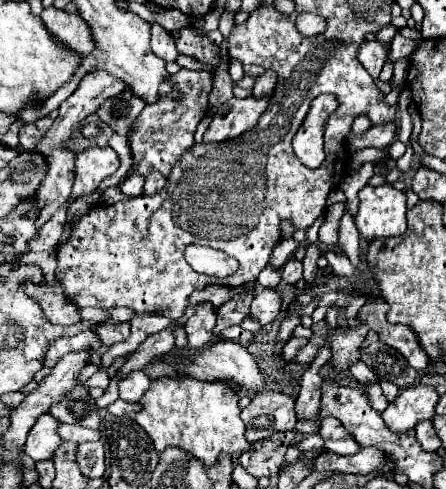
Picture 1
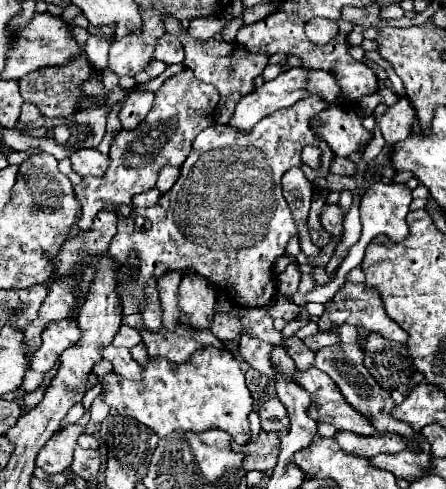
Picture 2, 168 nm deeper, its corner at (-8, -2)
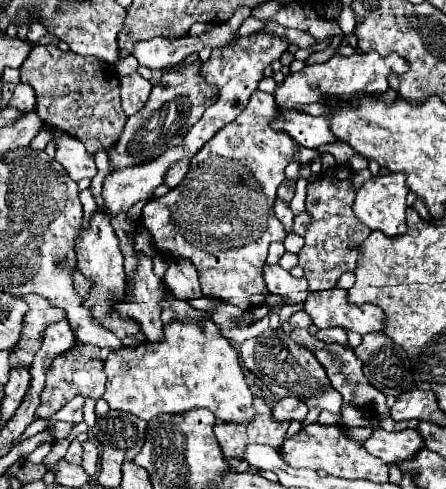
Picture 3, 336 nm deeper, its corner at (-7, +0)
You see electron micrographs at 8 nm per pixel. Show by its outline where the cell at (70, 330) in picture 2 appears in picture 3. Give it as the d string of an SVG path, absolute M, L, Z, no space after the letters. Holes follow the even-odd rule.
M25 296L23 298L29 306L23 318L21 328L21 340L13 352L9 352L9 366L27 366L35 352L41 348L43 342L43 328L51 322L59 322L65 318L65 312L59 308L53 308L45 298L41 296Z

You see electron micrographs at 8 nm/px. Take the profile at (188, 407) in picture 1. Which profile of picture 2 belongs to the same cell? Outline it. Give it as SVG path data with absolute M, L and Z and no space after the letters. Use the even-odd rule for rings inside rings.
M198 350L188 362L172 366L164 358L150 358L150 364L142 368L142 382L132 382L118 378L116 372L110 372L102 378L104 384L104 402L118 410L122 416L132 416L138 422L152 428L160 438L172 432L206 432L206 430L224 430L232 436L236 444L246 444L250 440L250 422L248 414L252 412L252 394L246 386L244 374L240 372L238 362L230 350Z

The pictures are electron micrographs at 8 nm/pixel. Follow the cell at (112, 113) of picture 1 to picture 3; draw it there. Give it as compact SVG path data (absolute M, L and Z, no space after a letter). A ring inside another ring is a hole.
M131 74L131 76L123 76L121 78L121 100L123 100L123 112L127 116L133 116L135 112L139 112L145 102L149 100L151 94L151 84L141 78L139 74Z

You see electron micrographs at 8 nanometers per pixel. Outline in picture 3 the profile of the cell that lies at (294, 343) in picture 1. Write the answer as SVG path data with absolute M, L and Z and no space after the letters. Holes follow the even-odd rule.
M325 328L325 330L319 330L315 334L315 338L323 340L327 344L343 344L345 348L349 346L347 344L347 330L343 330L343 328Z

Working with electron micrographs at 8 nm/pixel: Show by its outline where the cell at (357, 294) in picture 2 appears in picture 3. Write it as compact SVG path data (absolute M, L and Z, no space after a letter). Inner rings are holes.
M341 288L309 292L305 300L305 312L313 318L313 324L317 328L341 326L357 334L369 334L381 332L385 324L383 310L379 306L349 304L347 290Z

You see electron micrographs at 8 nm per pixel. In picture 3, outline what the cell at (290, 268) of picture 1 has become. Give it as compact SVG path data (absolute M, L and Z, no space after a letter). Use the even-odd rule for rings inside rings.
M263 264L263 280L267 284L267 290L271 294L281 294L295 304L305 302L309 290L305 277L296 278L287 270L283 270L279 264Z

